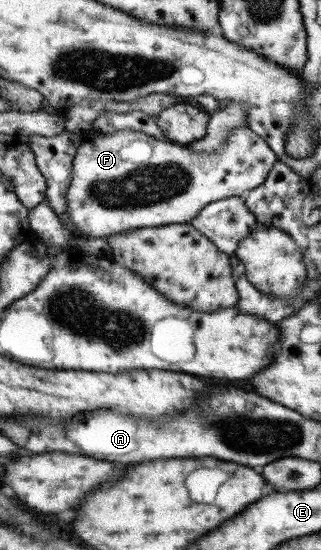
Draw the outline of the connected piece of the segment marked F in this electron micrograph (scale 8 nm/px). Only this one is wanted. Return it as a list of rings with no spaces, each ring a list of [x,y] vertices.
[[[247,126],[230,130],[226,142],[215,153],[193,153],[186,145],[155,140],[138,130],[118,130],[113,134],[89,133],[76,146],[70,183],[65,191],[66,215],[85,238],[108,237],[133,229],[190,223],[210,202],[241,196],[259,186],[276,161],[268,144]]]

